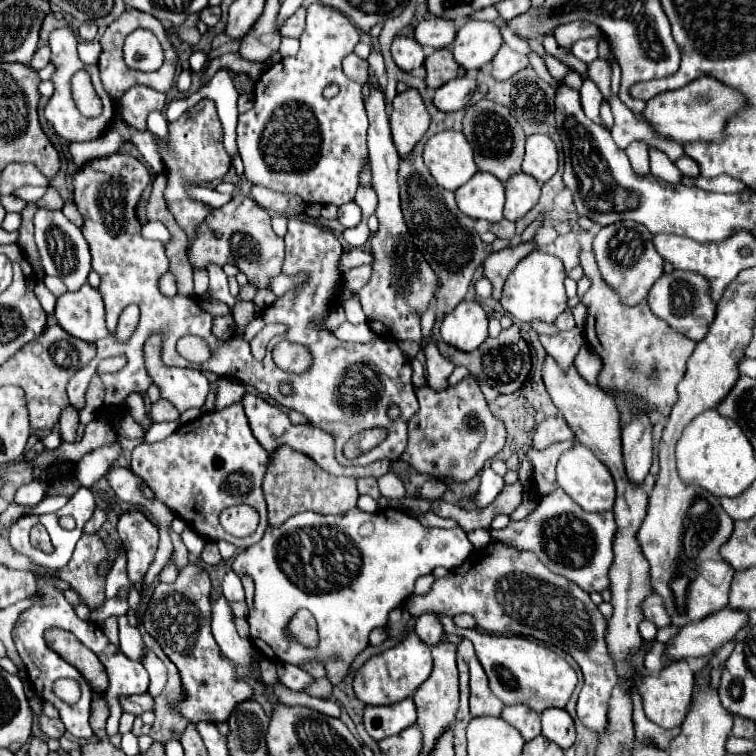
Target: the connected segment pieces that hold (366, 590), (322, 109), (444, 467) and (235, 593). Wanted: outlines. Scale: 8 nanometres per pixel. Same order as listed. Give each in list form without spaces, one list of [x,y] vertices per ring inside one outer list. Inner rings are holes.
[[[389,507],[377,513],[363,513],[359,509],[351,509],[343,515],[319,515],[313,511],[297,513],[287,519],[281,527],[269,527],[259,543],[239,553],[231,569],[243,577],[249,575],[255,583],[253,609],[247,615],[249,621],[249,639],[253,647],[267,659],[301,665],[305,661],[319,661],[327,669],[329,681],[337,685],[345,679],[349,665],[353,659],[369,645],[369,633],[375,627],[386,627],[389,611],[401,605],[411,593],[415,579],[421,575],[429,575],[435,567],[459,567],[475,547],[461,531],[455,529],[431,529],[423,527],[415,515],[409,515],[401,509]],[[309,609],[317,619],[319,627],[319,645],[317,649],[307,649],[295,641],[285,639],[287,621],[299,611]]]
[[[313,3],[307,7],[307,23],[299,39],[299,53],[269,65],[269,69],[257,79],[253,87],[253,109],[239,115],[237,145],[245,165],[245,177],[253,185],[299,195],[307,205],[345,205],[355,197],[361,161],[367,157],[367,113],[363,107],[363,87],[361,83],[347,79],[341,69],[343,57],[349,55],[359,43],[359,33],[353,23],[333,7]],[[329,83],[339,85],[339,93],[333,99],[323,97],[323,89]]]
[[[473,377],[439,393],[427,385],[417,387],[415,393],[419,399],[419,411],[409,419],[409,445],[401,455],[401,459],[415,471],[463,483],[473,479],[483,465],[503,449],[505,427],[489,411],[487,399]]]
[[[229,571],[223,579],[223,597],[231,603],[231,601],[245,601],[245,589],[241,585],[241,579],[237,579],[237,575],[233,575],[233,571]]]

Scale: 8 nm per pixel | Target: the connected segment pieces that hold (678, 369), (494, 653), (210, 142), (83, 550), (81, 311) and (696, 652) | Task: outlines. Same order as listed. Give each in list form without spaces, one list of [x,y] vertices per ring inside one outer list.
[[[581,253],[581,267],[591,279],[591,289],[583,295],[587,307],[585,341],[603,361],[599,385],[605,391],[633,391],[649,405],[655,405],[661,415],[669,415],[673,403],[677,403],[677,385],[685,377],[685,361],[693,353],[695,341],[657,319],[647,303],[625,307],[613,287],[601,279],[593,253]]]
[[[441,617],[445,633],[461,633],[475,645],[475,653],[479,663],[483,665],[489,687],[497,699],[505,705],[527,705],[533,711],[541,713],[547,707],[565,707],[575,685],[577,675],[575,669],[557,655],[552,647],[539,643],[523,635],[495,635],[495,633],[481,633],[479,629],[463,629],[457,627],[451,617]]]
[[[201,99],[193,109],[189,109],[187,115],[177,119],[175,123],[169,123],[169,137],[167,141],[161,139],[161,159],[163,159],[165,175],[167,175],[165,203],[171,215],[175,217],[177,225],[187,233],[187,239],[189,239],[187,251],[189,251],[193,239],[197,239],[199,225],[205,223],[213,207],[189,197],[187,185],[199,185],[199,183],[221,179],[231,167],[231,159],[223,147],[223,129],[217,117],[213,99]]]
[[[83,535],[69,565],[57,573],[57,577],[67,581],[89,607],[97,607],[105,599],[105,581],[95,573],[97,563],[103,559],[107,559],[103,539],[99,535]]]
[[[85,283],[75,293],[65,293],[57,299],[55,317],[59,325],[73,337],[93,343],[101,337],[107,337],[105,329],[105,309],[103,299],[97,289]]]
[[[725,607],[707,615],[697,623],[681,627],[681,631],[667,643],[669,659],[687,659],[687,657],[709,657],[725,643],[733,641],[737,631],[749,623],[745,611]]]

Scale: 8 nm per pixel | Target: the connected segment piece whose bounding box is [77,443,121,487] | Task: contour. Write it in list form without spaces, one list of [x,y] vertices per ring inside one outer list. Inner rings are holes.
[[[113,443],[109,447],[101,447],[101,449],[95,449],[91,453],[87,453],[81,461],[79,461],[79,483],[83,487],[91,487],[95,485],[111,467],[113,463],[119,459],[119,443]]]

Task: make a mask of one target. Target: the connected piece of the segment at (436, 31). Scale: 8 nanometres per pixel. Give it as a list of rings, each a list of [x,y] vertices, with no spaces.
[[[431,15],[431,19],[423,19],[415,27],[415,41],[429,51],[449,47],[453,39],[455,39],[455,23],[441,17]]]

